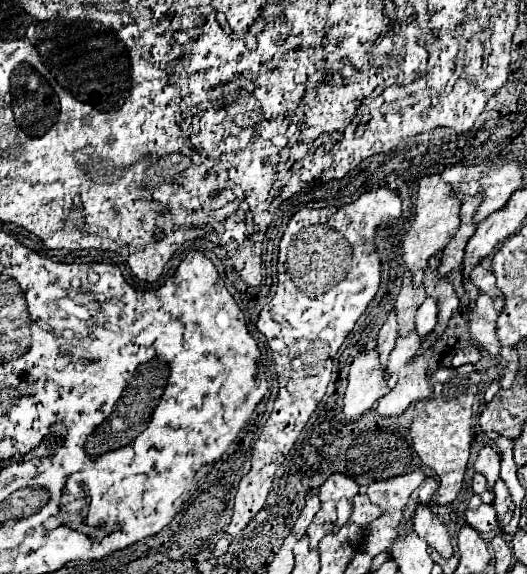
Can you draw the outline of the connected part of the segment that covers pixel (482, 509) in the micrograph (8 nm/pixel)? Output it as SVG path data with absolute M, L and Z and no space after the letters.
M473 496L465 514L465 522L479 534L487 534L497 526L496 513L491 504L483 504L479 496Z

